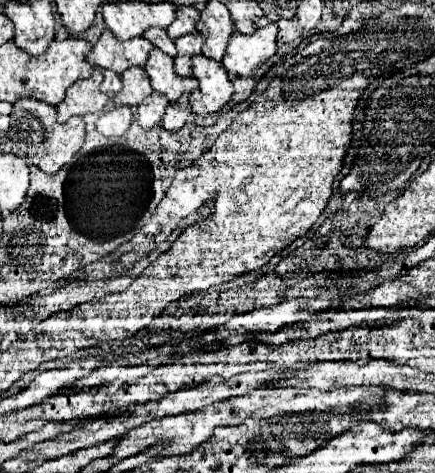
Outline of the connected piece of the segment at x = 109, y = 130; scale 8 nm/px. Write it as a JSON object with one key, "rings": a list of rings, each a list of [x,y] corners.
{"rings":[[[118,106],[110,112],[104,112],[98,122],[96,130],[104,136],[122,136],[132,124],[132,110],[126,106]]]}

